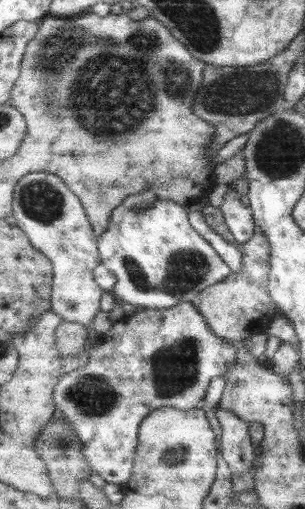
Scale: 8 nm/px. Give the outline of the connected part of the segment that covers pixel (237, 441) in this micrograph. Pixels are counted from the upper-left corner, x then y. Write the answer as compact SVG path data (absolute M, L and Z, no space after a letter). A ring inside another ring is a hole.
M215 407L215 416L221 426L221 450L219 454L231 473L243 473L253 470L255 460L254 447L249 437L249 424L235 413Z

